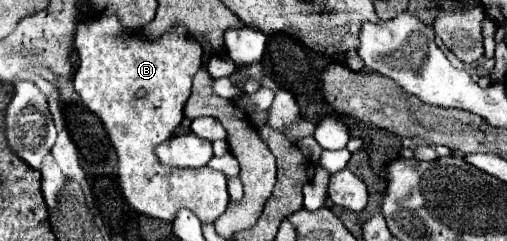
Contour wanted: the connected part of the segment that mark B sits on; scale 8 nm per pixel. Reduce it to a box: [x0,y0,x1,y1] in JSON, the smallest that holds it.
[74,16,228,224]

